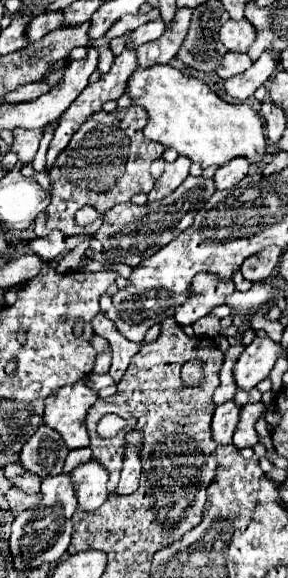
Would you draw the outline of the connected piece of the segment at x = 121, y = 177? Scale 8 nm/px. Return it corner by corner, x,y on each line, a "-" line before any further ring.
138,105
118,107
112,113
98,111
84,121
84,125
70,139
70,145
58,155
50,171
52,201
48,209
44,209
44,213
40,213
40,217
34,221
36,237
44,237
54,229
62,231
64,235
94,235
100,229
102,219
86,229
74,225
74,213
80,207
92,205
100,215
104,215
114,205
128,203
132,195
148,193
154,187
150,165
164,153
166,147
156,141
148,141
142,135
146,123
148,115

